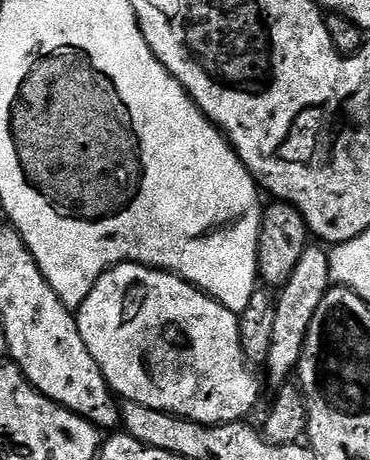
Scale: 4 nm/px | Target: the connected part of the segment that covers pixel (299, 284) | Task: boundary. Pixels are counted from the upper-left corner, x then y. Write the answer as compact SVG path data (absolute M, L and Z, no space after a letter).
M309 244L305 252L301 252L301 260L297 260L297 268L293 268L293 276L277 294L275 307L277 317L273 327L273 340L269 344L269 356L265 363L267 378L275 385L275 388L282 388L288 385L287 378L296 373L301 352L305 348L305 340L309 332L309 324L313 324L313 312L321 308L321 300L325 300L328 290L333 285L331 279L331 258L319 244Z

